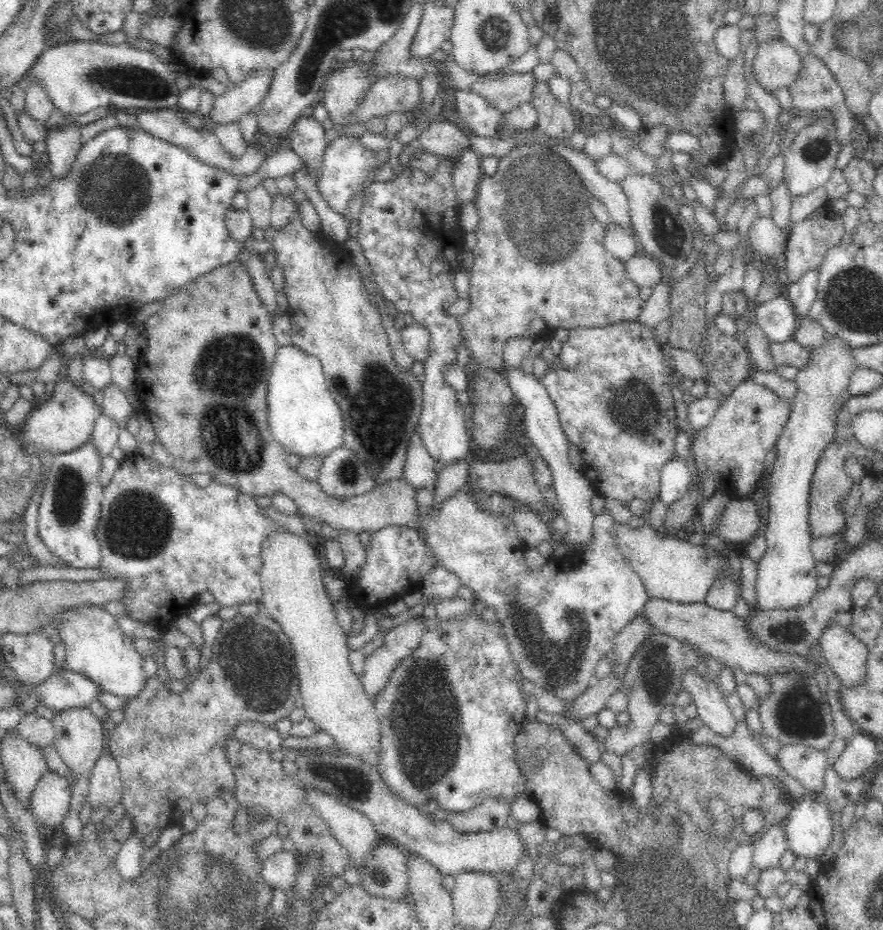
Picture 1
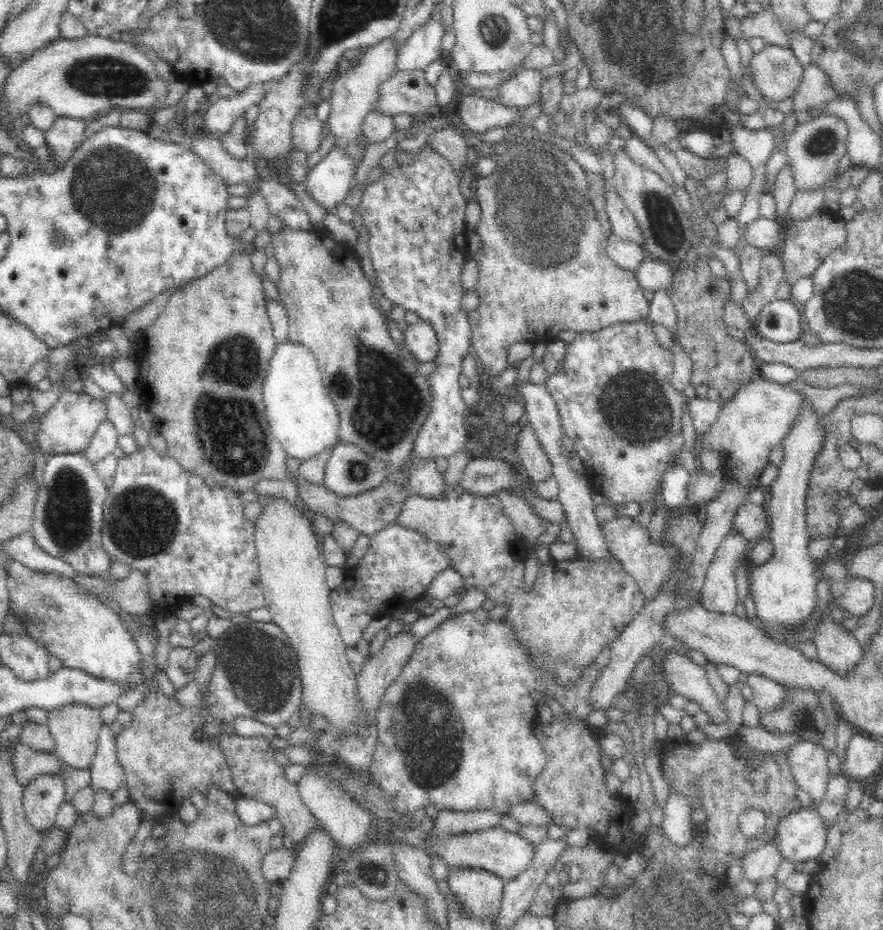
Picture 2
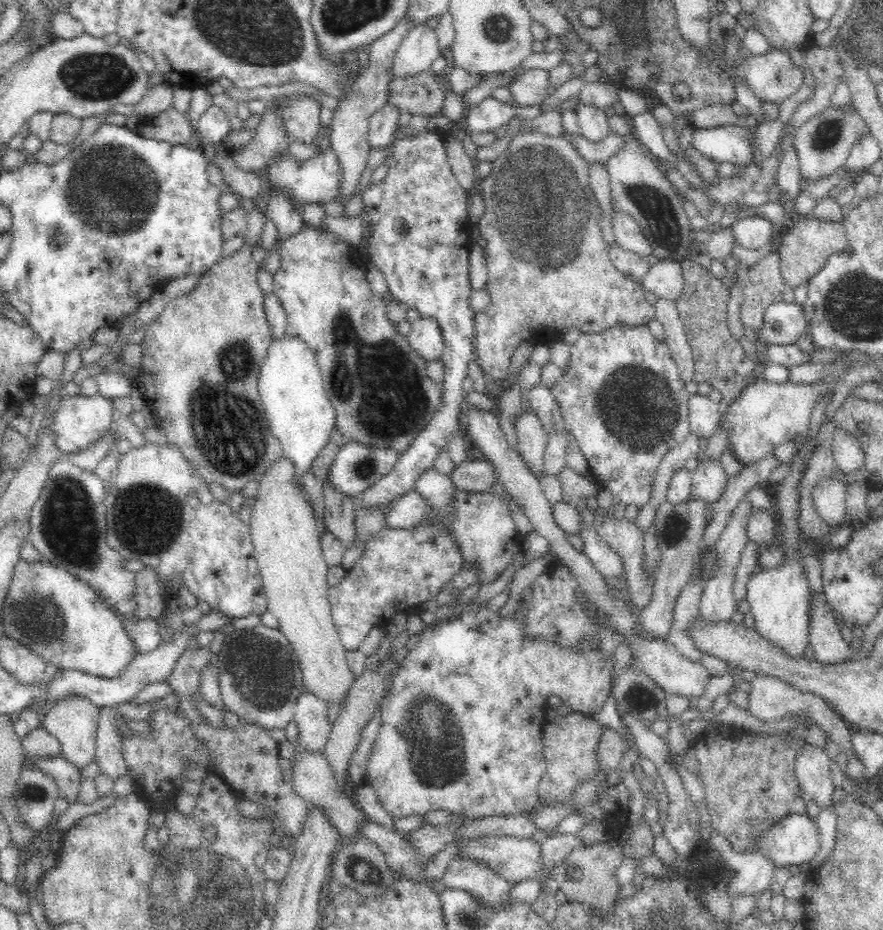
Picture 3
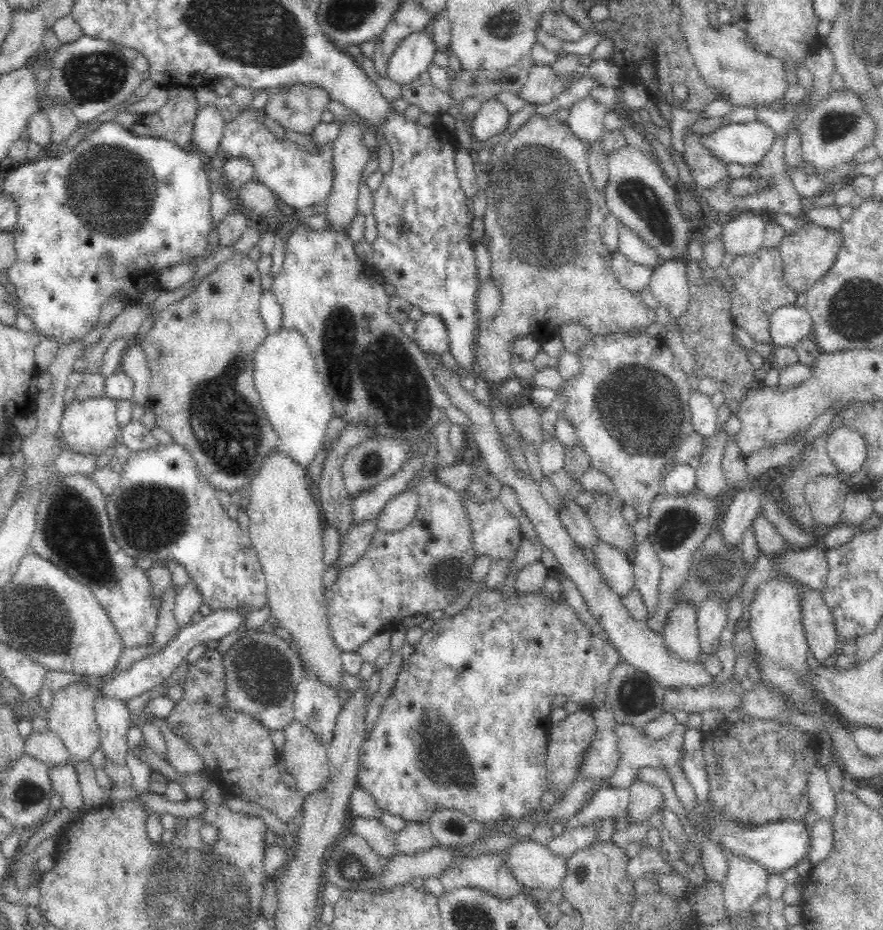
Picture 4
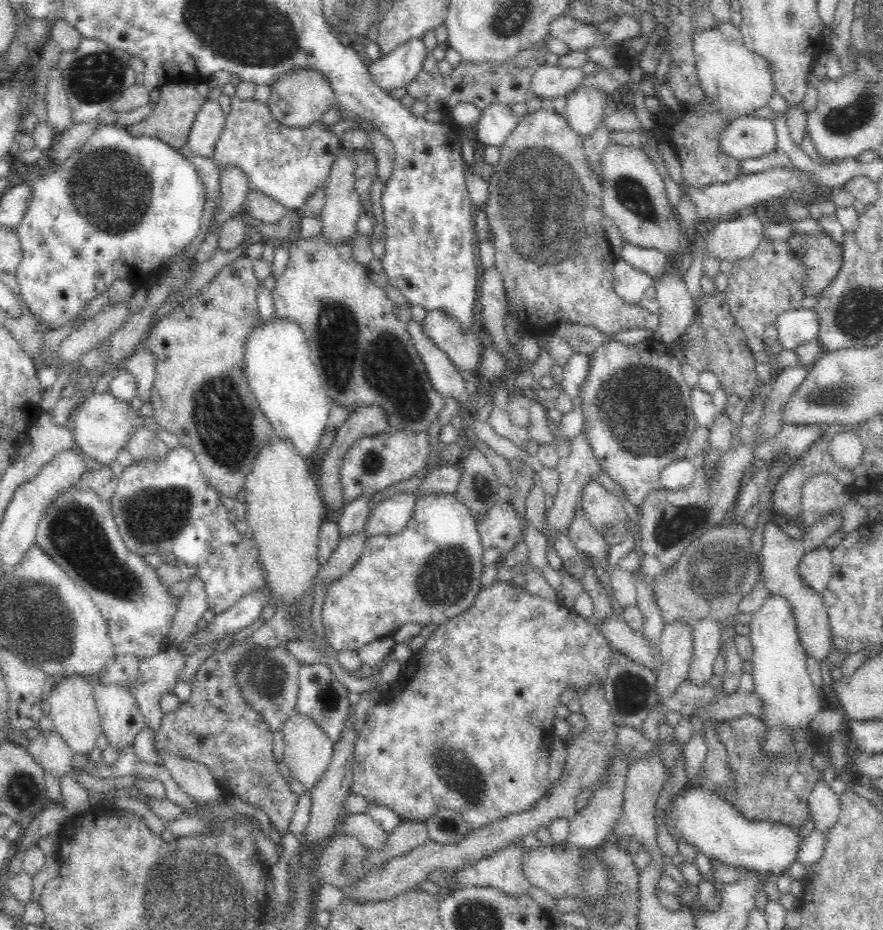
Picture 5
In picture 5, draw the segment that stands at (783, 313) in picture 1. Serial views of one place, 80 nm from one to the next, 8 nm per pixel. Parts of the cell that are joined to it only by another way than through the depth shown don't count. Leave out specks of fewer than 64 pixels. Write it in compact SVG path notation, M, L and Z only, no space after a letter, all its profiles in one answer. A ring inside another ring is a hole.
M813 309L788 311L779 316L777 335L784 350L796 352L799 346L820 340L819 316Z

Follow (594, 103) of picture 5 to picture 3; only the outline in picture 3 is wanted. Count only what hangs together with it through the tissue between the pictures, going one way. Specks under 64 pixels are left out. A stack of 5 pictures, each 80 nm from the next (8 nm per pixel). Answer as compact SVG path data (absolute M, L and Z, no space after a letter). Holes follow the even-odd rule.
M578 103L573 111L576 113L576 122L580 128L578 136L588 142L600 142L611 131L608 125L610 112L605 108Z

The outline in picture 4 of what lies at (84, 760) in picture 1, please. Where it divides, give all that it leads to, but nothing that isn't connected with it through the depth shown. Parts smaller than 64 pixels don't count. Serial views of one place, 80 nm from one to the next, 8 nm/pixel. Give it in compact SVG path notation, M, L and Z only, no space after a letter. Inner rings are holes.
M72 683L53 694L52 706L44 713L48 730L62 739L72 761L89 760L99 746L100 728L95 714L96 695L84 683Z

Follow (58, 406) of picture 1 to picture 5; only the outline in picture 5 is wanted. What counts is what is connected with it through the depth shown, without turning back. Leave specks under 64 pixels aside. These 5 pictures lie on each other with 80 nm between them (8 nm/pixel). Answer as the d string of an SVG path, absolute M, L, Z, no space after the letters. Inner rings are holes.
M109 390L93 393L86 402L77 408L71 418L71 428L82 452L88 458L94 458L97 465L110 466L118 453L127 448L131 434L145 428L145 420L139 410L132 409L130 403L118 400Z

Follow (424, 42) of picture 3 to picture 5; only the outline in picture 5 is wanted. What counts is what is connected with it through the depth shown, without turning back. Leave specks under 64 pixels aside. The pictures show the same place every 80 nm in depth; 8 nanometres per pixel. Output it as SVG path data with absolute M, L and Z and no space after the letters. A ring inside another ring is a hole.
M412 39L371 60L366 65L368 77L380 91L390 95L392 90L407 87L422 70L424 56L428 54L422 39Z

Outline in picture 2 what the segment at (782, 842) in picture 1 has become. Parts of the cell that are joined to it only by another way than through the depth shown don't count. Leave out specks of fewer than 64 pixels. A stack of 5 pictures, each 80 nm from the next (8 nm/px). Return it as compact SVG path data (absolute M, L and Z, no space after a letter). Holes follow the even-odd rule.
M774 838L768 844L747 852L738 858L742 865L742 879L752 882L755 886L775 876L780 864L780 851Z

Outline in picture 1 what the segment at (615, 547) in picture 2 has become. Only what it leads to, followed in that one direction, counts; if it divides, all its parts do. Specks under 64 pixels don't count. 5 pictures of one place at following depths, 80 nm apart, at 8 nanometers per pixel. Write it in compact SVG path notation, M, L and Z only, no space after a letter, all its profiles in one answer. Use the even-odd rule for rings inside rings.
M618 522L612 526L612 541L622 553L626 565L642 581L649 599L664 599L680 604L702 603L714 576L720 570L720 555L712 555L704 562L704 553L700 545L682 542L674 535L657 532L646 522L640 527L627 522Z

